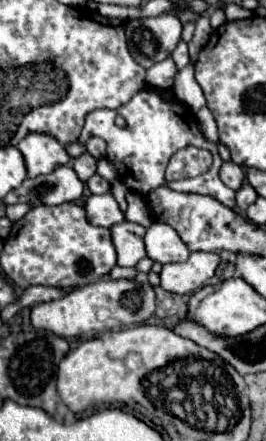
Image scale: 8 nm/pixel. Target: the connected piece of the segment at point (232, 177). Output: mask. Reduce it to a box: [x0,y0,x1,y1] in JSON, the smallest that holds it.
[220,161,244,189]

